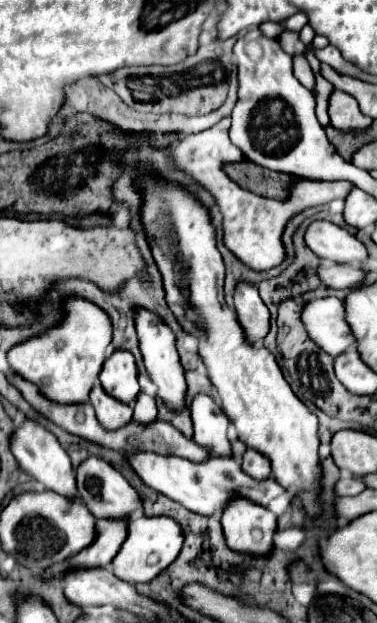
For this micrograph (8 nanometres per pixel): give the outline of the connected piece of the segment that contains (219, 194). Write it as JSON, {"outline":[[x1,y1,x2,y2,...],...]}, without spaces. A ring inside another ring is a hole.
{"outline":[[224,117,220,123,216,123,214,127,198,133,198,135,188,135,184,137,182,143,178,143,172,149,172,165,192,173,192,177,206,189,212,191,212,195,218,201,220,213,222,213,222,225,224,225,224,243,226,247,230,247,230,251,248,267,252,267,254,271,264,271,270,267,276,267,284,261,284,249,282,249,282,231,286,221,308,209,314,205,322,205,322,203,330,203,332,199,338,197,346,197,348,191,352,189,350,183,344,181,336,181,336,183,316,183,316,181,296,181,292,183,292,189,288,199,284,201,276,201,276,199,266,199,260,195,254,195,250,191,244,191,238,183,234,183,228,175,224,175,224,167,230,163,240,163,246,157,242,155,242,151,232,145,230,137,228,137,228,129,230,129,230,117]]}

